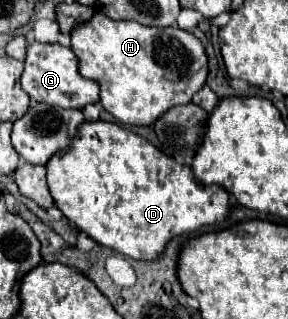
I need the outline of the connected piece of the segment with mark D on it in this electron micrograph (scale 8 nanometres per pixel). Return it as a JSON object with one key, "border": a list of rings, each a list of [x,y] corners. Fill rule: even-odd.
{"border":[[[83,122],[69,150],[47,164],[55,206],[89,238],[133,260],[153,262],[181,234],[217,226],[231,214],[231,194],[199,182],[193,170],[175,162],[143,136],[113,122]]]}

